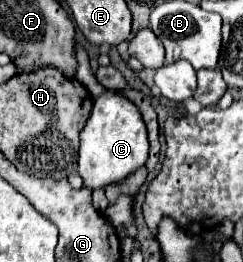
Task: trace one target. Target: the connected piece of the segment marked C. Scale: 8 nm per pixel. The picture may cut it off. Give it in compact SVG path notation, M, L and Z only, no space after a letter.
M106 91L94 99L94 107L86 127L80 133L78 149L78 173L84 185L90 189L104 189L108 185L120 183L126 175L138 171L148 161L148 135L142 115L134 103L124 99L120 93Z

